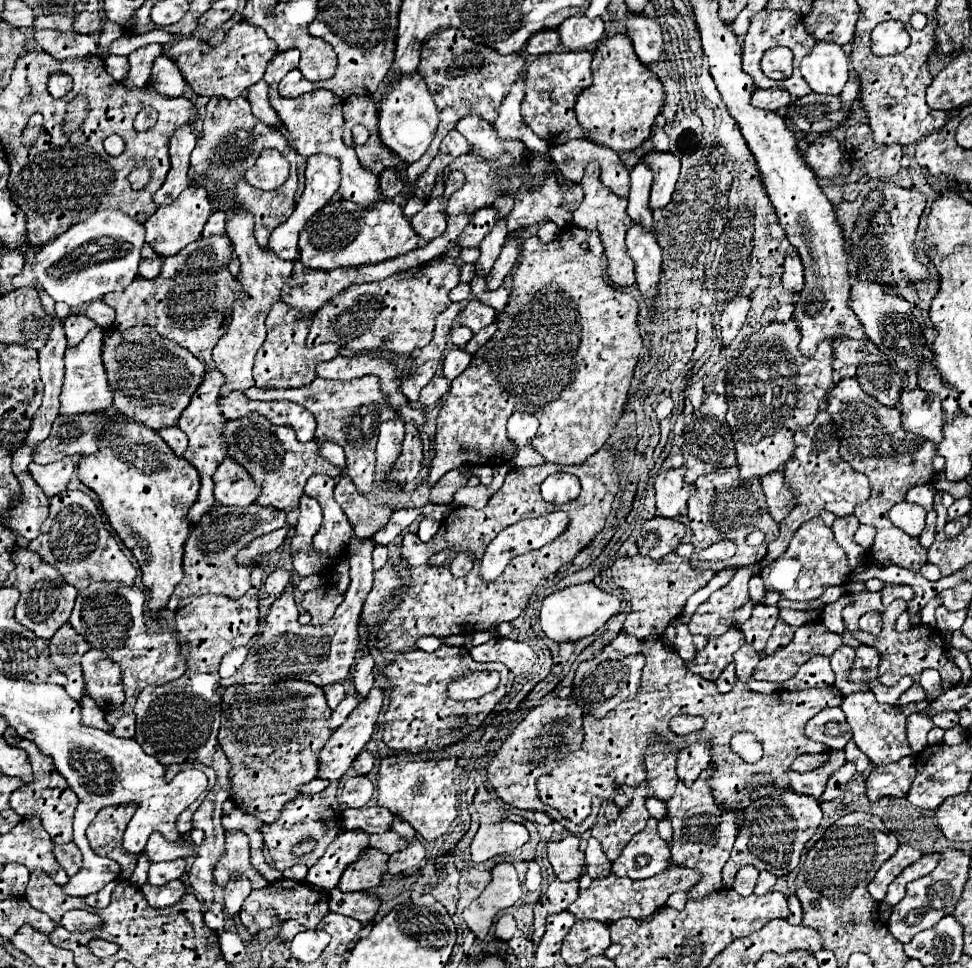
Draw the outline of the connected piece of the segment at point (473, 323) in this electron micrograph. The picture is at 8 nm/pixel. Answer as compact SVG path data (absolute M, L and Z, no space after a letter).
M468 301L468 305L460 313L460 323L466 325L472 333L478 333L480 329L488 327L494 319L496 319L496 311L480 301Z

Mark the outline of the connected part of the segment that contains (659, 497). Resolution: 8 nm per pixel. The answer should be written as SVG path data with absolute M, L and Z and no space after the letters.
M684 467L662 471L654 481L656 507L662 517L676 519L686 507L694 485L684 483Z

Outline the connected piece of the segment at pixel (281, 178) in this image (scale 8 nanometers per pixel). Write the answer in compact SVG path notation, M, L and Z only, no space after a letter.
M264 149L256 165L246 171L246 179L252 187L270 191L278 189L290 175L288 161L276 149Z

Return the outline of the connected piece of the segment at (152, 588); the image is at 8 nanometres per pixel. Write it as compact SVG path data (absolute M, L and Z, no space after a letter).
M116 419L112 423L112 429L102 431L98 439L98 451L80 457L78 479L98 495L108 523L136 557L142 571L142 583L150 591L148 609L152 613L152 619L158 619L156 613L166 609L166 603L184 573L182 555L190 531L190 525L184 517L192 503L198 499L198 471L186 459L176 457L174 451L164 443L164 439L150 427L144 427L132 419Z

